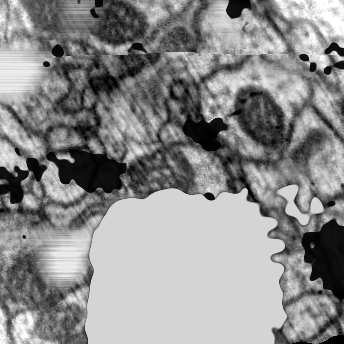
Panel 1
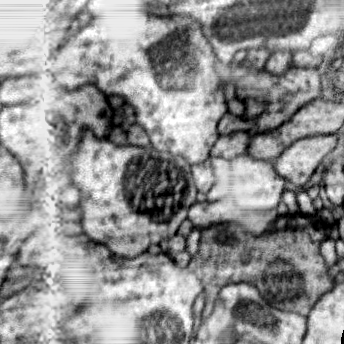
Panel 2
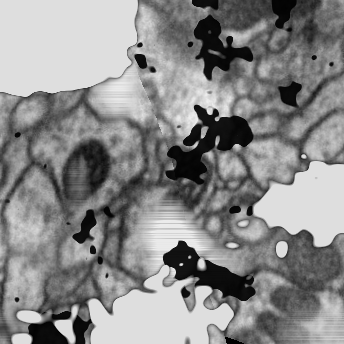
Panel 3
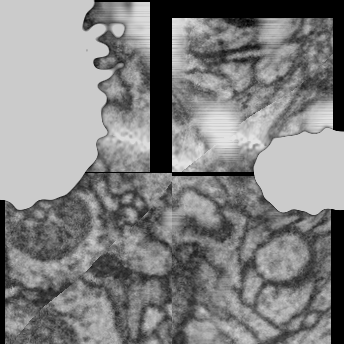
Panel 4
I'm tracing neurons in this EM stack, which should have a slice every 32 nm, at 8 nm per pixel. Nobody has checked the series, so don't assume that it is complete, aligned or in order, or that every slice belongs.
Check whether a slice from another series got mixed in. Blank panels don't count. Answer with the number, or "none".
4

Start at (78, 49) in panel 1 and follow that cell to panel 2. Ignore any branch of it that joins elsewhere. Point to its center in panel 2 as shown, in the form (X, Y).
(256, 59)

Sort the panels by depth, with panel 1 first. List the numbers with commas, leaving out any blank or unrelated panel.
1, 3, 2

